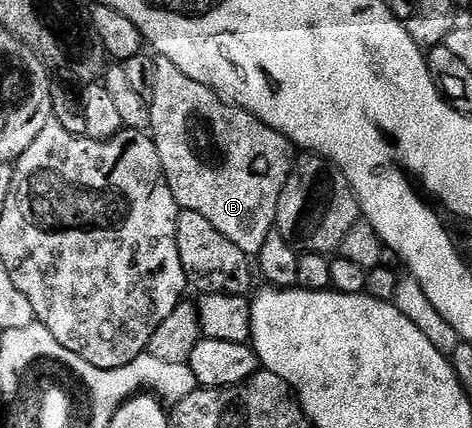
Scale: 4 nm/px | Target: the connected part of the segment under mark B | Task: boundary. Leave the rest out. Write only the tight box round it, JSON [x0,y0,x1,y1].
[148,56,294,258]

